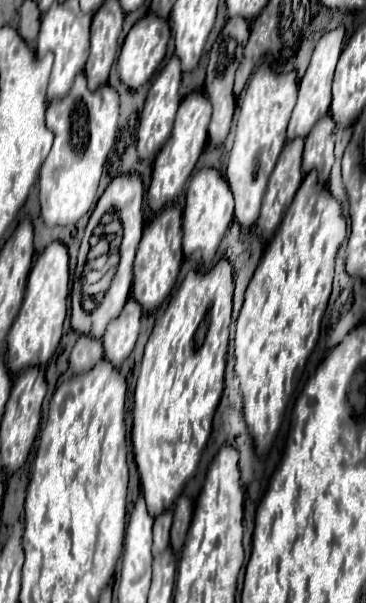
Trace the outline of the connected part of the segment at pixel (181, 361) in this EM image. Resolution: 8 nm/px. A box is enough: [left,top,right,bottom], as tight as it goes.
[131,259,233,517]

